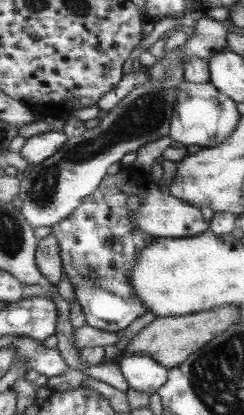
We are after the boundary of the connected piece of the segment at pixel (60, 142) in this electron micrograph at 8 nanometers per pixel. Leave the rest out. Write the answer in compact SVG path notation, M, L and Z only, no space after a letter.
M63 130L39 133L26 140L21 155L32 167L57 154L67 140L68 137Z

